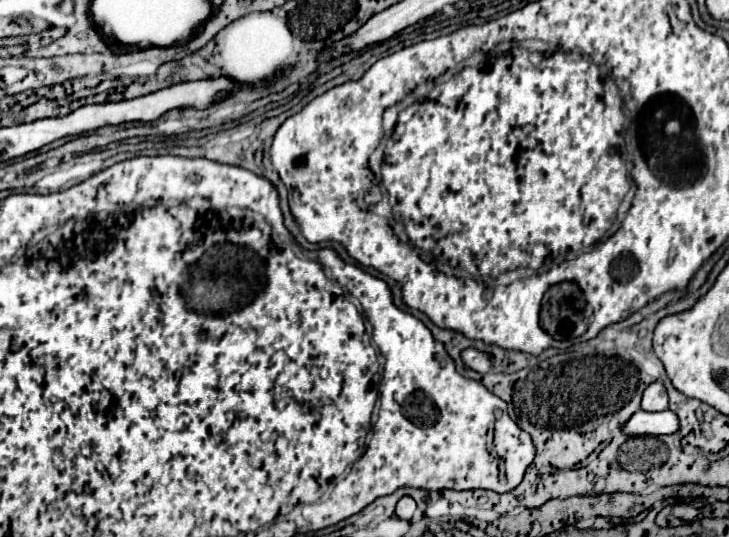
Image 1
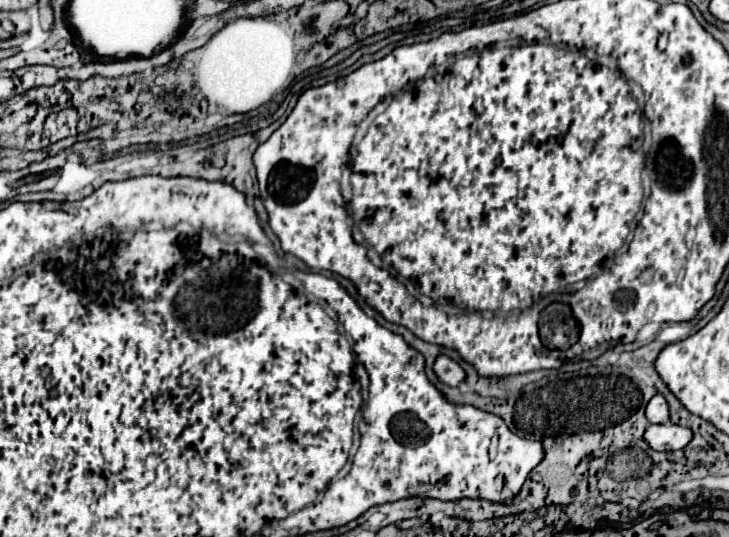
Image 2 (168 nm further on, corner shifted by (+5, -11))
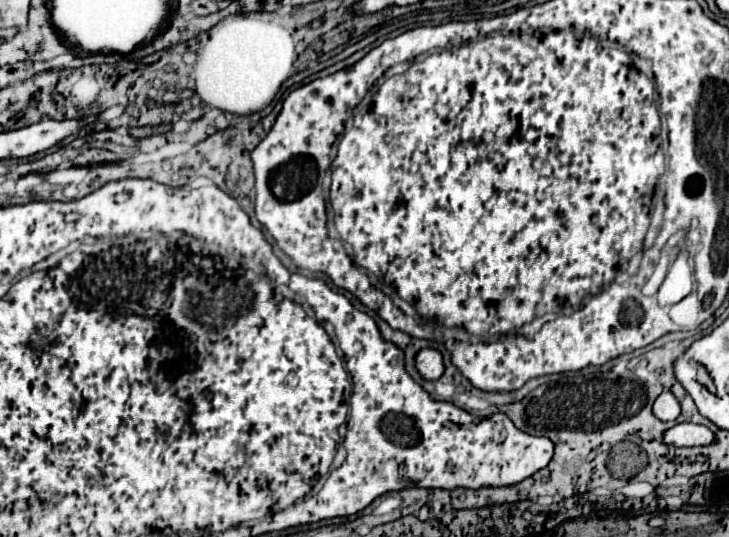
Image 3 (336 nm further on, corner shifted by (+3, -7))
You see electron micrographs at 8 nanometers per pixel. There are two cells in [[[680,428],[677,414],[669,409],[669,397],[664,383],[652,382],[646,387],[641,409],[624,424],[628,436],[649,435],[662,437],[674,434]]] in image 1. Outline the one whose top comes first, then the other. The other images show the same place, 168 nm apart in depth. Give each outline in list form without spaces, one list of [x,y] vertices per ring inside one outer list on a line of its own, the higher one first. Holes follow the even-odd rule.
[[[652,382],[646,387],[641,400],[641,409],[647,412],[662,412],[669,409],[669,397],[664,383]]]
[[[640,409],[624,424],[623,433],[627,433],[628,436],[662,437],[674,434],[679,428],[678,416],[670,409],[662,410],[662,412],[647,412]]]

